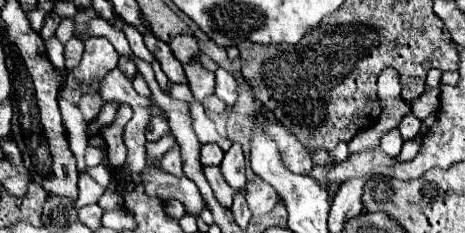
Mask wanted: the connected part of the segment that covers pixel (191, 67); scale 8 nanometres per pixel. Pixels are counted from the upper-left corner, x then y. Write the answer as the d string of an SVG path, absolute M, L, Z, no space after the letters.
M194 57L190 63L184 65L184 73L196 101L202 101L206 95L214 93L214 73L204 69L198 57Z

